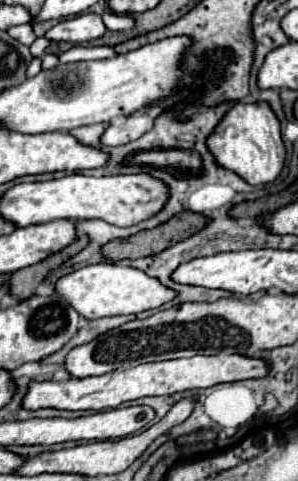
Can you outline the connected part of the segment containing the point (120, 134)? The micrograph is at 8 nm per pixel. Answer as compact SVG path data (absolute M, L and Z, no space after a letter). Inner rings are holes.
M134 113L122 117L122 121L112 121L106 133L102 135L102 143L108 147L114 145L126 145L130 141L136 141L146 131L150 131L154 125L154 119L146 113Z

